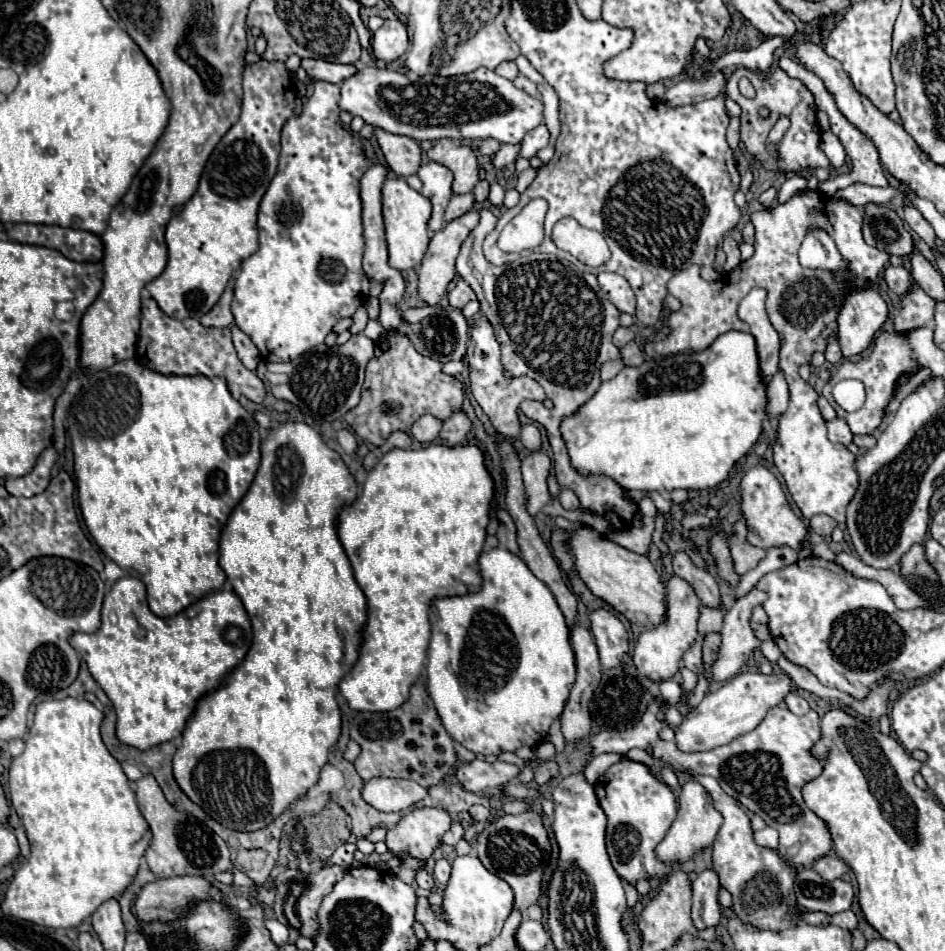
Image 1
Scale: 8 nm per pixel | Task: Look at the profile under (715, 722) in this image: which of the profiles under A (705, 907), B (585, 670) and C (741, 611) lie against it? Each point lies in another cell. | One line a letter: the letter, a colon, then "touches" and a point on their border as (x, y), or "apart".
A: apart
B: apart
C: touches (725, 680)

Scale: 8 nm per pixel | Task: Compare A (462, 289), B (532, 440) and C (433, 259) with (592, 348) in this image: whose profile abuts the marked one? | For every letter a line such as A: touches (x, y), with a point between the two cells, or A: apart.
A: touches (468, 284)
B: touches (538, 426)
C: touches (464, 240)

